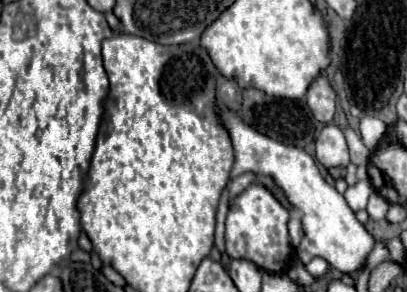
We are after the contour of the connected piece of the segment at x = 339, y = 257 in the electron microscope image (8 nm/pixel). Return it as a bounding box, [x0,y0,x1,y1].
[216,105,374,273]

